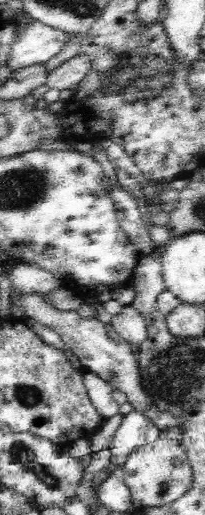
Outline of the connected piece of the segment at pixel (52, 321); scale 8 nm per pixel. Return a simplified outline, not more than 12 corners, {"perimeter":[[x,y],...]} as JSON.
{"perimeter":[[19,296],[23,317],[57,332],[85,371],[123,391],[161,433],[177,426],[142,388],[135,348],[111,323]]}

